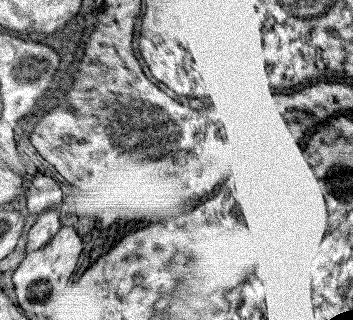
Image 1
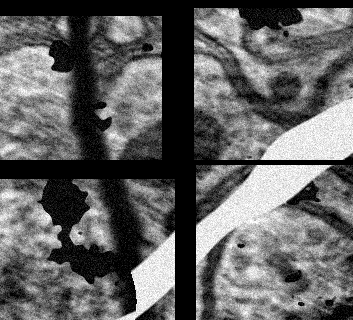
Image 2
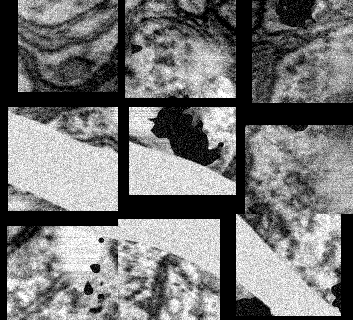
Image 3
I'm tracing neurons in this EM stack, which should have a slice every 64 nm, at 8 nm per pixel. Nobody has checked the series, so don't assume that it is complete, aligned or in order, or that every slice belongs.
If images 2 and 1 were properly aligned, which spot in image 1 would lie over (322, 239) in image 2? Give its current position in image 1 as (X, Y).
(154, 32)

